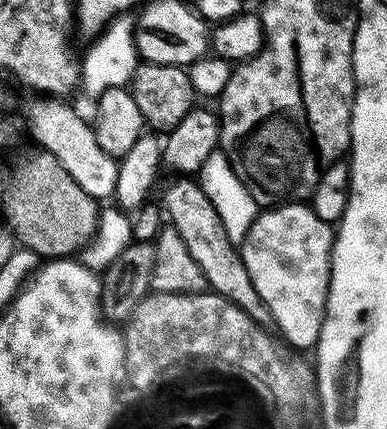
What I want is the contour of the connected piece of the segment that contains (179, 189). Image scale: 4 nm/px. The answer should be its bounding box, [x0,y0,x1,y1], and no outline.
[159,176,272,327]

